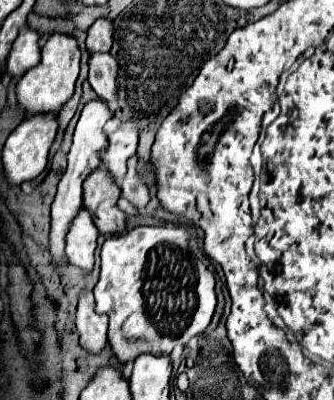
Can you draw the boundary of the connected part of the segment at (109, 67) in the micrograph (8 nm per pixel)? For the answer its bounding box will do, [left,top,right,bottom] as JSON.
[88,53,118,103]

